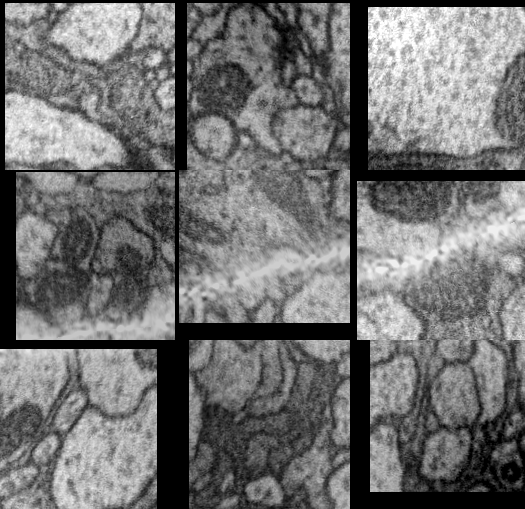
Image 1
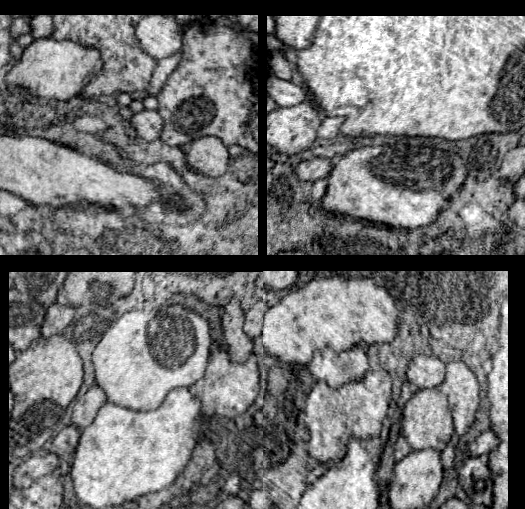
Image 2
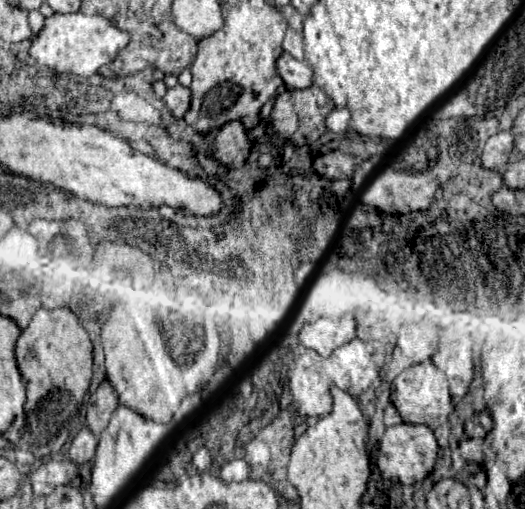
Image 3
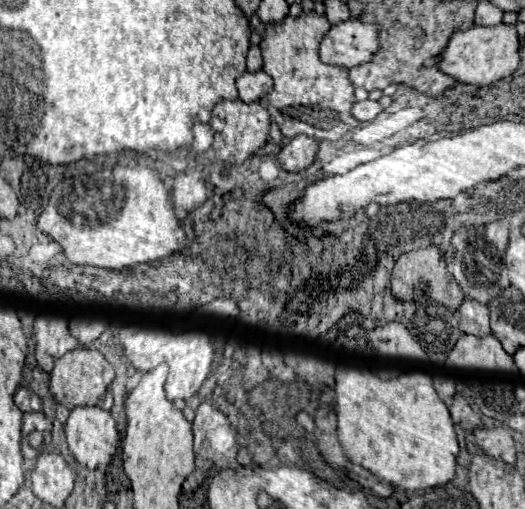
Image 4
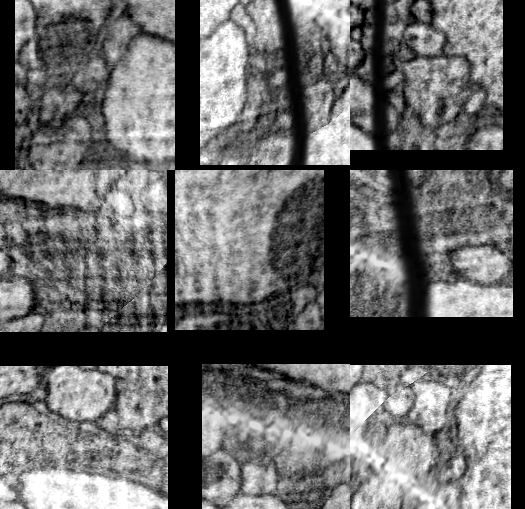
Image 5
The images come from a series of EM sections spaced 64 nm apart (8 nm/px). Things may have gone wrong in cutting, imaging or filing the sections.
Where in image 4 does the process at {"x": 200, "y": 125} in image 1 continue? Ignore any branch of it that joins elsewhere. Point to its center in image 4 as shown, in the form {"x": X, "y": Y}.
{"x": 296, "y": 156}

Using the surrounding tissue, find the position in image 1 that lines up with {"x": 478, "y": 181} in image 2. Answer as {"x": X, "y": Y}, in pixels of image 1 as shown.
{"x": 477, "y": 207}

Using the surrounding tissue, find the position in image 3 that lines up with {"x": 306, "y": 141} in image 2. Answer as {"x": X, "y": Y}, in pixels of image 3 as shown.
{"x": 318, "y": 131}

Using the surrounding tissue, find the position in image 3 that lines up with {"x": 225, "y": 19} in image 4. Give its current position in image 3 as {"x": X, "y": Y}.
{"x": 323, "y": 12}

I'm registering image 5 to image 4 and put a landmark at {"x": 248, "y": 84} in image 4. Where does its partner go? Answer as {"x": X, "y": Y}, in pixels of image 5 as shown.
{"x": 434, "y": 39}

